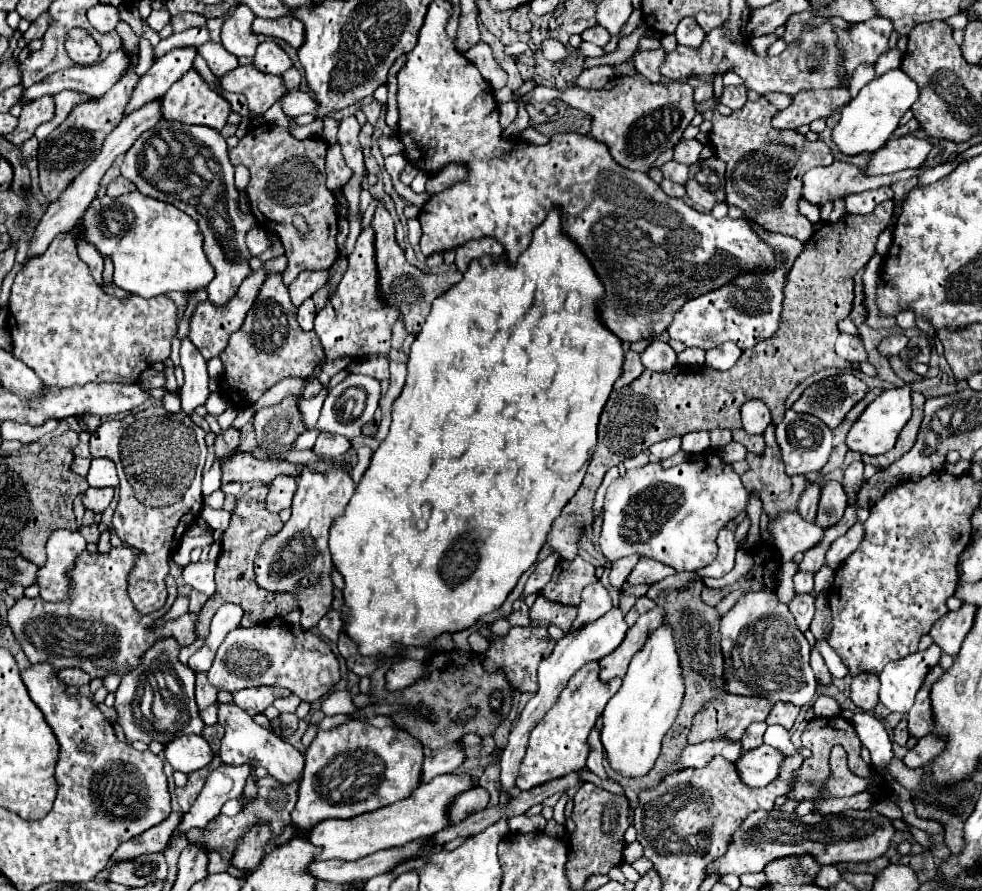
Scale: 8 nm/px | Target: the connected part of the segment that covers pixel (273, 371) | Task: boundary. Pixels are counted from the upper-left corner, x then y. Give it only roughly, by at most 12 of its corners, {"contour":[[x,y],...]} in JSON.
{"contour":[[268,274],[222,350],[234,408],[284,378],[308,378],[324,352]]}

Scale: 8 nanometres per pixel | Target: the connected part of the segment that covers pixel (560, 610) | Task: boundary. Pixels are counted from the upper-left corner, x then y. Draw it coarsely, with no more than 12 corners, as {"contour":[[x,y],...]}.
{"contour":[[542,594],[530,608],[534,622],[570,628],[576,608],[546,600]]}

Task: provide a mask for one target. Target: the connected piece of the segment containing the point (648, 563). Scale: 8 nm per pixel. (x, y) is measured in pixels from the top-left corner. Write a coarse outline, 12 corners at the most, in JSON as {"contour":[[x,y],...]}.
{"contour":[[640,558],[626,582],[654,584],[674,574],[656,560]]}

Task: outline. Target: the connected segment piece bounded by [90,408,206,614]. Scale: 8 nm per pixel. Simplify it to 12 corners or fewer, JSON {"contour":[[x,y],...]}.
{"contour":[[146,408],[90,436],[118,468],[110,528],[140,550],[128,596],[164,606],[204,506],[206,432]]}

